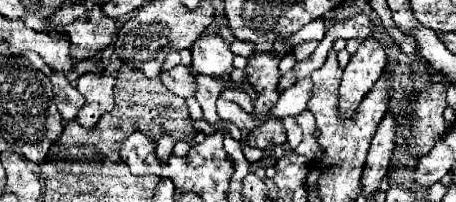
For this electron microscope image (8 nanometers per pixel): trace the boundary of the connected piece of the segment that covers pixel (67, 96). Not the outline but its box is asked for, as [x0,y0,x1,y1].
[19,51,85,121]

